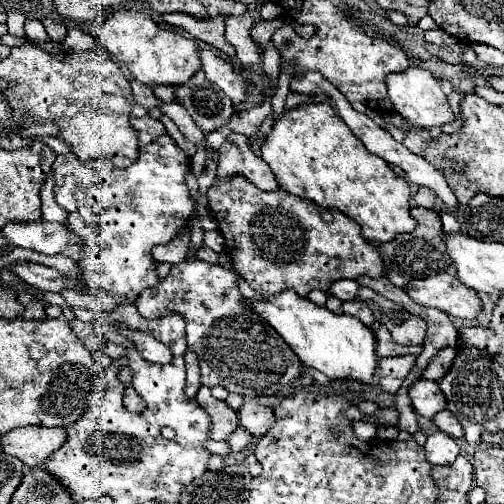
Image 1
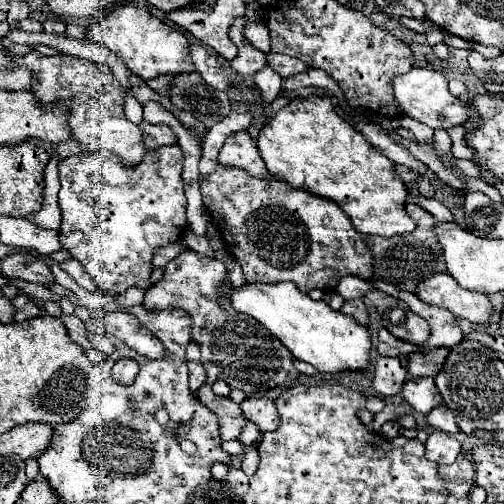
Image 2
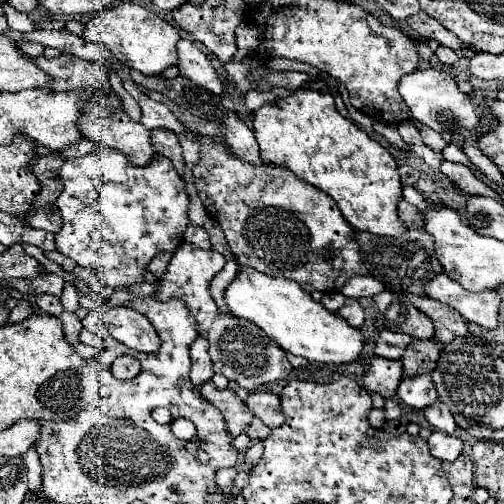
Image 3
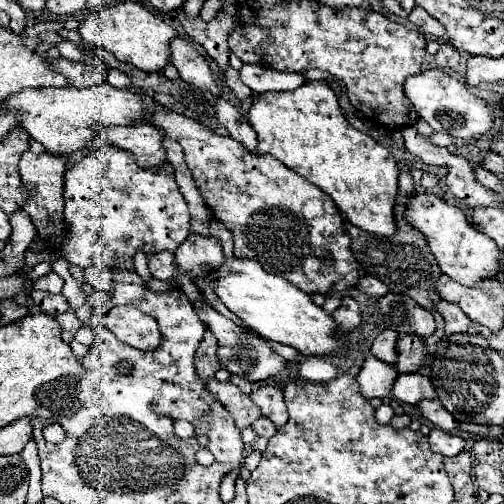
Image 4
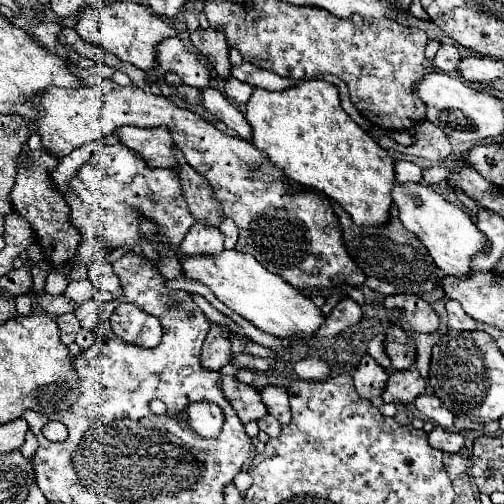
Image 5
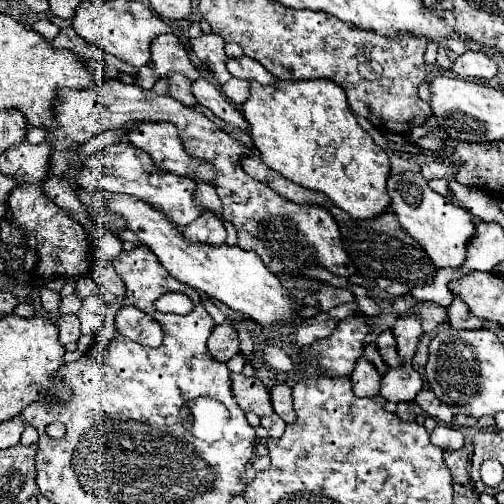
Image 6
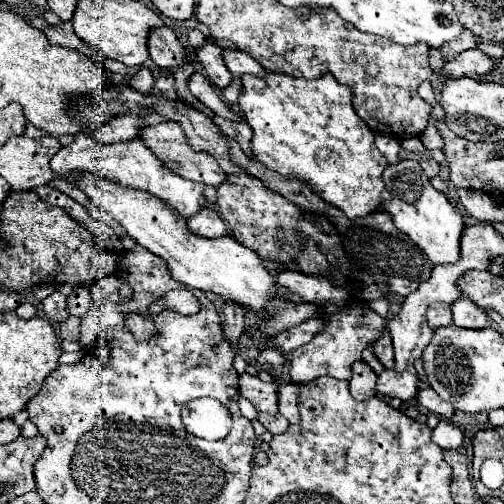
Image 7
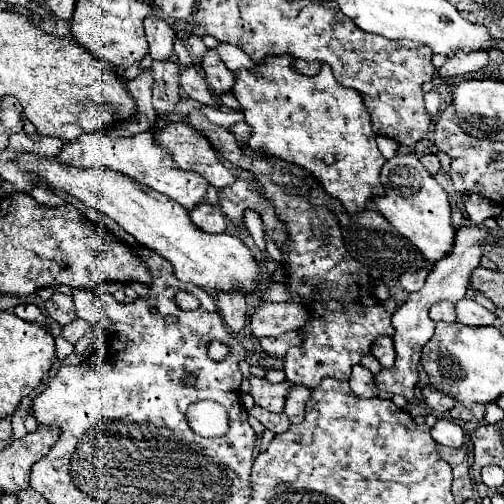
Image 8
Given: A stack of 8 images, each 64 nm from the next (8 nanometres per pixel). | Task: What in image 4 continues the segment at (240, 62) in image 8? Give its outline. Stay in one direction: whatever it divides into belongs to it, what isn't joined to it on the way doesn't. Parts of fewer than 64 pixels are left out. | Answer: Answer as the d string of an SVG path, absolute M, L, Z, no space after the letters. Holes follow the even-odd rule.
M244 64L240 70L240 78L254 94L296 90L306 82L306 78L298 72L278 72L260 64Z

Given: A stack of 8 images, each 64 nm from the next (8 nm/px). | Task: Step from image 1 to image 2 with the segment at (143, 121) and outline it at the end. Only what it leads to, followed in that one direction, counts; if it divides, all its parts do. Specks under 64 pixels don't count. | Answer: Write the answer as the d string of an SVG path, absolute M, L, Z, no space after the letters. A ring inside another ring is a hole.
M142 120L138 126L144 134L146 148L156 148L160 144L176 144L176 136L166 124L150 124L150 122Z

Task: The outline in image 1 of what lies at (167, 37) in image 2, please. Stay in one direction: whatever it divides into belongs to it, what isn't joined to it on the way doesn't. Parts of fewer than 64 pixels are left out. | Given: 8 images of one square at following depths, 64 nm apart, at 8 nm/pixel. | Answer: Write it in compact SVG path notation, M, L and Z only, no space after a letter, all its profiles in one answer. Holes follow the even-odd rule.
M136 10L114 12L100 28L94 30L94 38L102 44L112 60L122 62L134 74L136 80L154 86L180 86L186 84L200 70L200 48L194 40L160 28L150 16Z

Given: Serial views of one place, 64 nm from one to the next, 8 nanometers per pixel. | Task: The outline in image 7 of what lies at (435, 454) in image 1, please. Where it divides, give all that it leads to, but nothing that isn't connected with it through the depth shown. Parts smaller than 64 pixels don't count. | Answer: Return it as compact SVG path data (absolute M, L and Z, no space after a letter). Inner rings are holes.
M440 420L438 426L432 430L432 442L440 448L460 448L462 446L462 430L454 426L450 420Z

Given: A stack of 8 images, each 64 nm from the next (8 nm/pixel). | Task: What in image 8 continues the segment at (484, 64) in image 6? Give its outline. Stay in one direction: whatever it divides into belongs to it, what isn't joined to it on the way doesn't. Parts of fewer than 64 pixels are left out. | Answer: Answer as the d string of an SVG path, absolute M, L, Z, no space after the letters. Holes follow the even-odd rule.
M460 52L454 58L448 58L446 64L440 68L438 76L440 78L454 78L454 76L464 76L464 74L474 74L480 72L488 66L488 54L486 52Z

